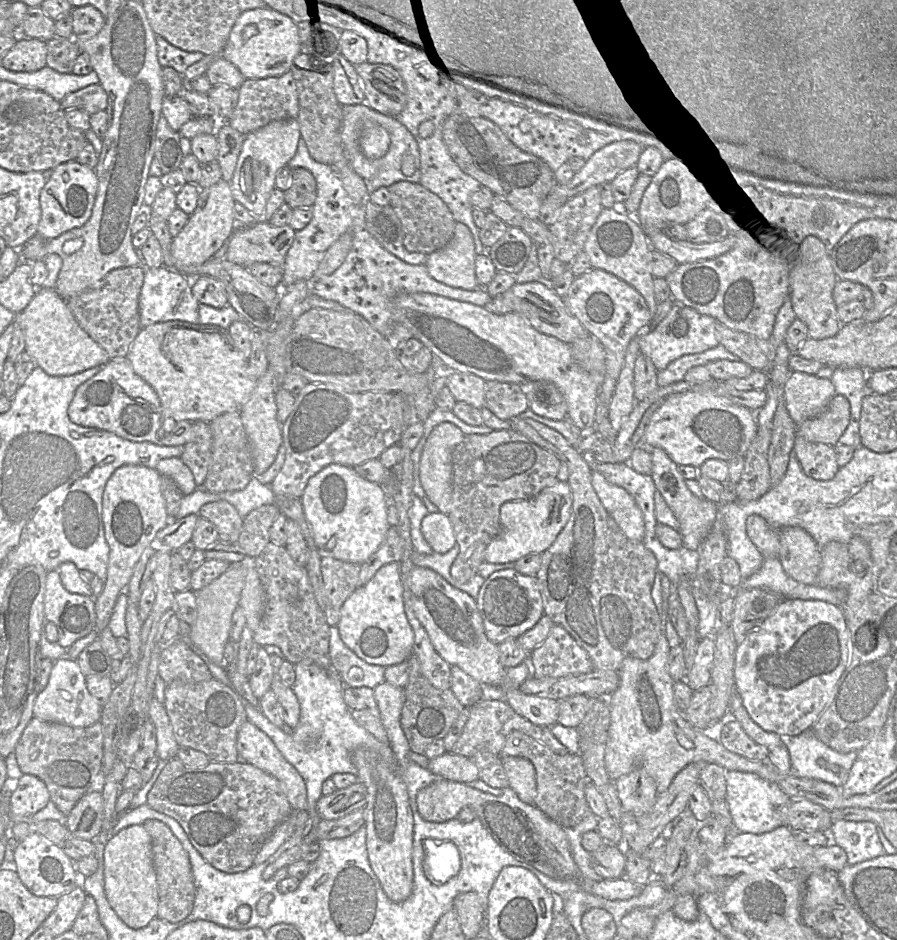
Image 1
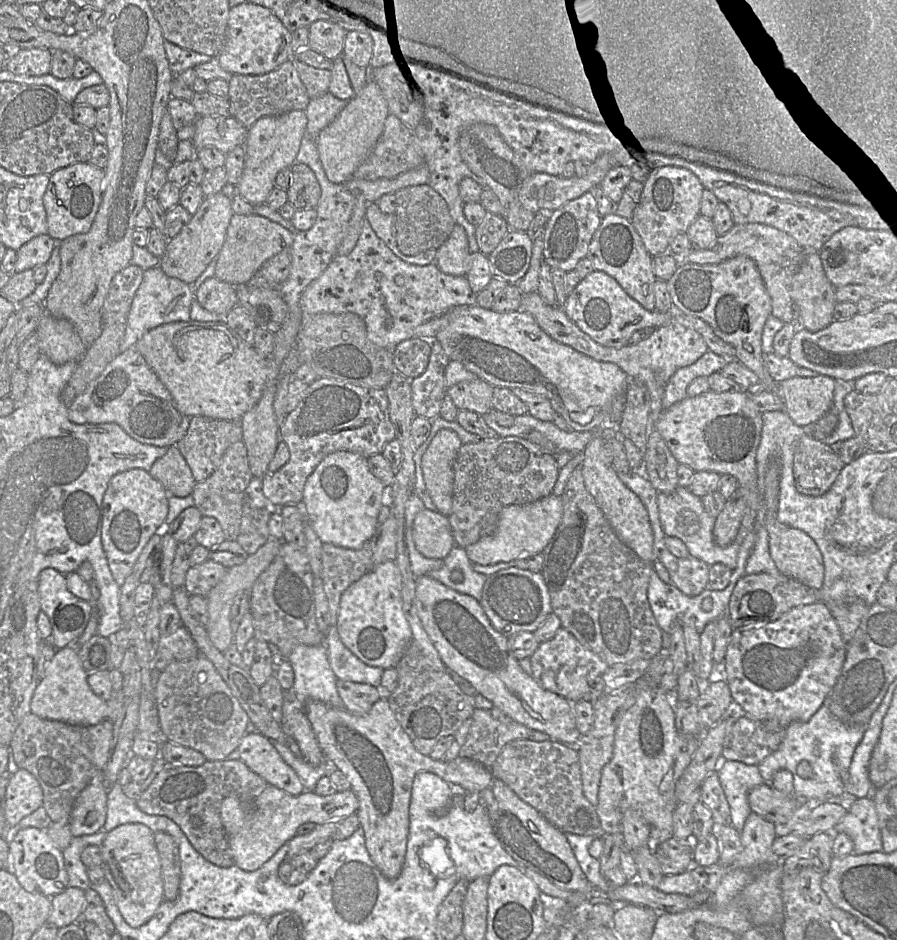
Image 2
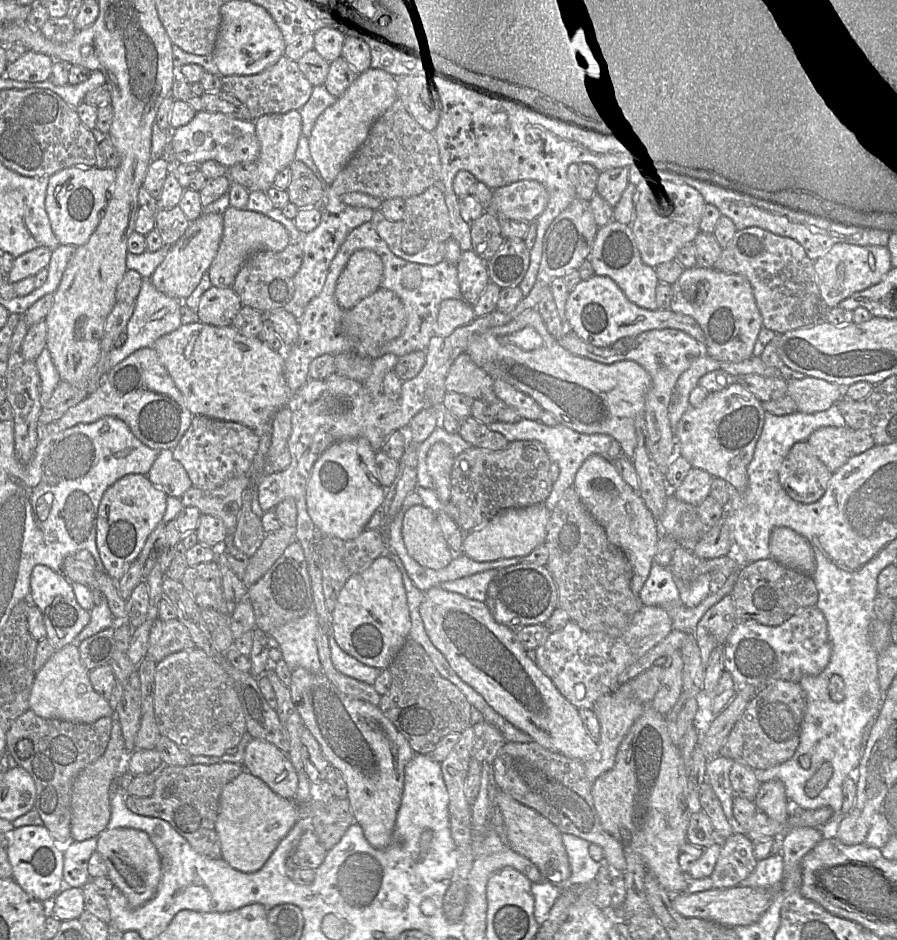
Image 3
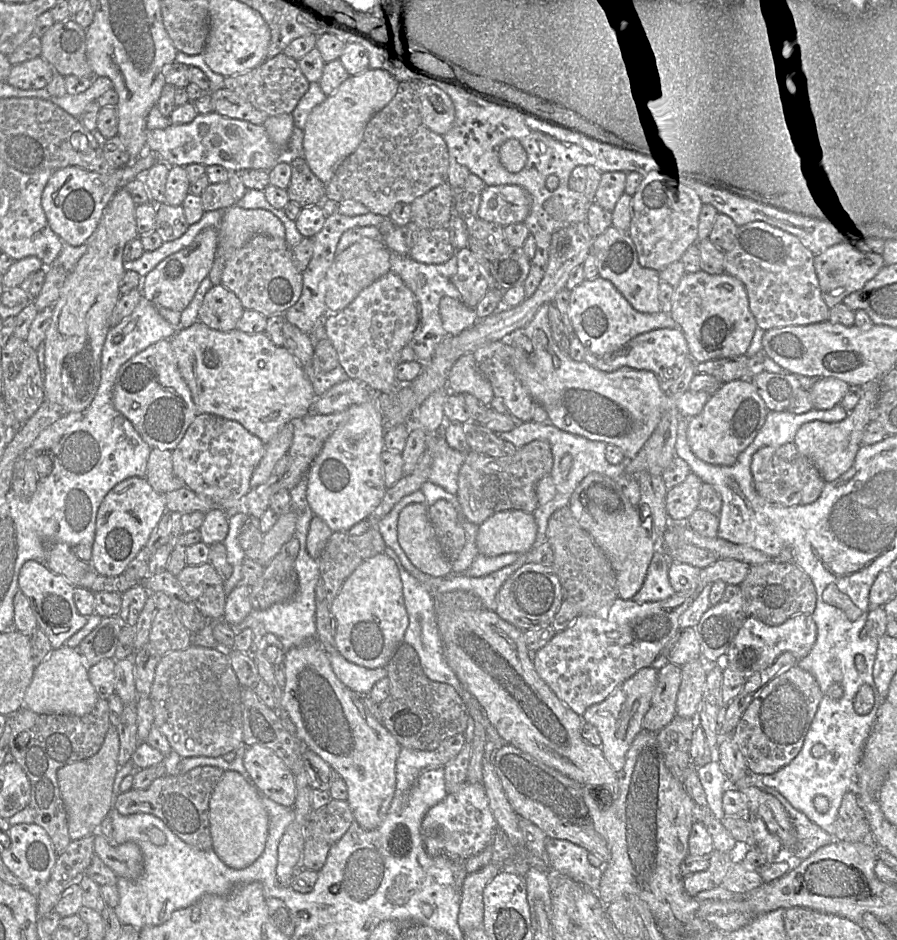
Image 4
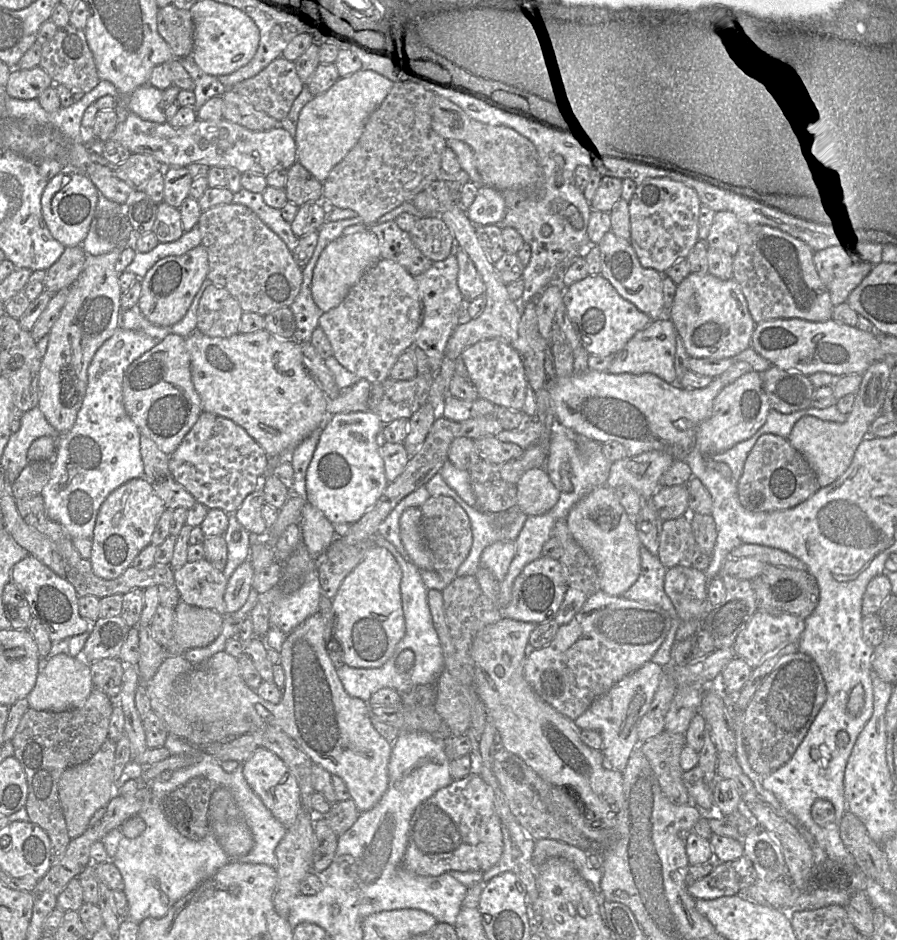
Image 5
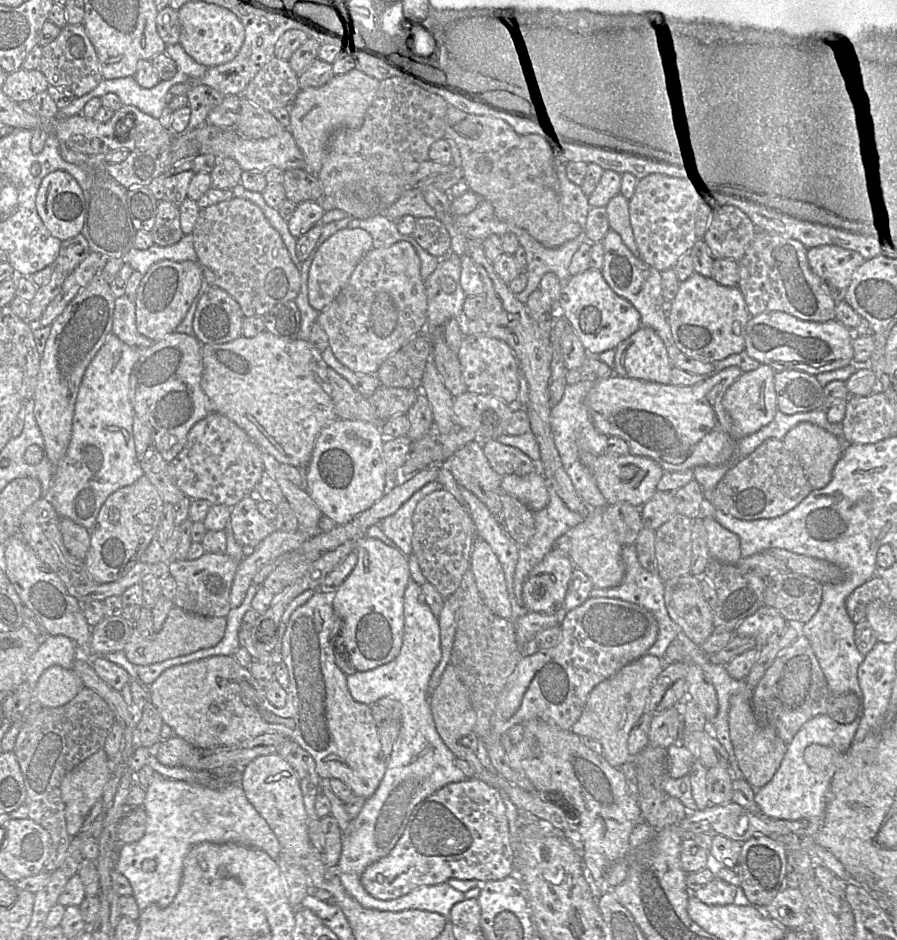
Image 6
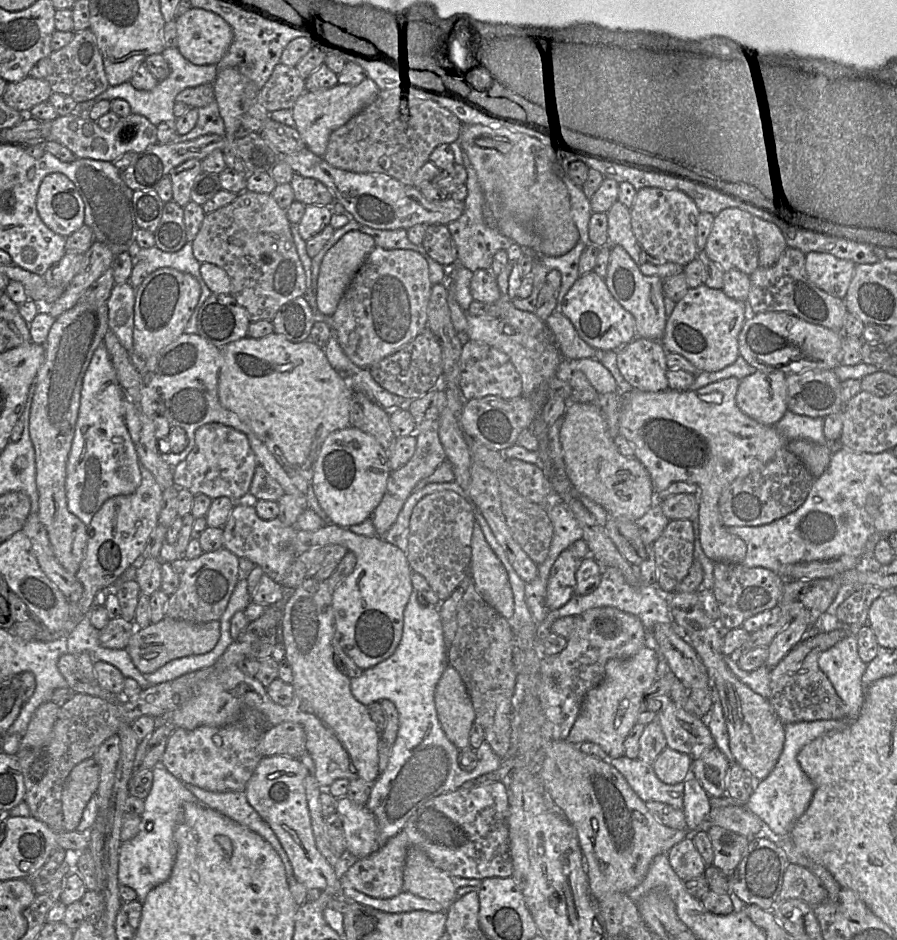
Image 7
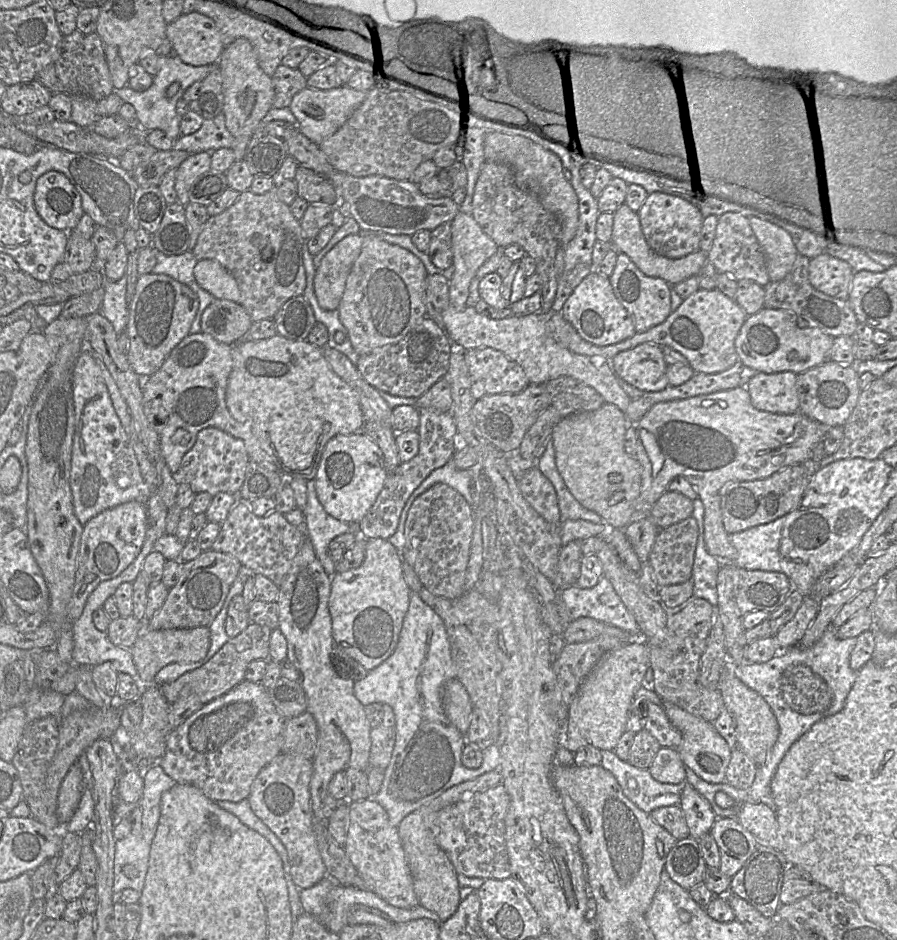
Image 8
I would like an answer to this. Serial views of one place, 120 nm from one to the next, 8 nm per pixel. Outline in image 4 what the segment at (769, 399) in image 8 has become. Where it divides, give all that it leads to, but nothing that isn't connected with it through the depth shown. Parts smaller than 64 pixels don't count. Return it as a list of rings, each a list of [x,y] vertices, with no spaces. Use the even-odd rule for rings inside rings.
[[[750,379],[722,383],[721,387],[710,395],[703,410],[688,419],[688,444],[694,455],[702,461],[731,466],[754,440],[766,420],[768,411]]]

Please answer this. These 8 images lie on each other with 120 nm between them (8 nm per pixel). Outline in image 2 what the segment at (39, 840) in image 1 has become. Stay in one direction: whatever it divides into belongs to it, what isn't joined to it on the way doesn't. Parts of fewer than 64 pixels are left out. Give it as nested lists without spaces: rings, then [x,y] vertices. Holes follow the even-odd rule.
[[[27,827],[17,831],[9,843],[9,854],[14,874],[26,891],[52,897],[70,887],[62,850],[53,844],[46,829]]]

